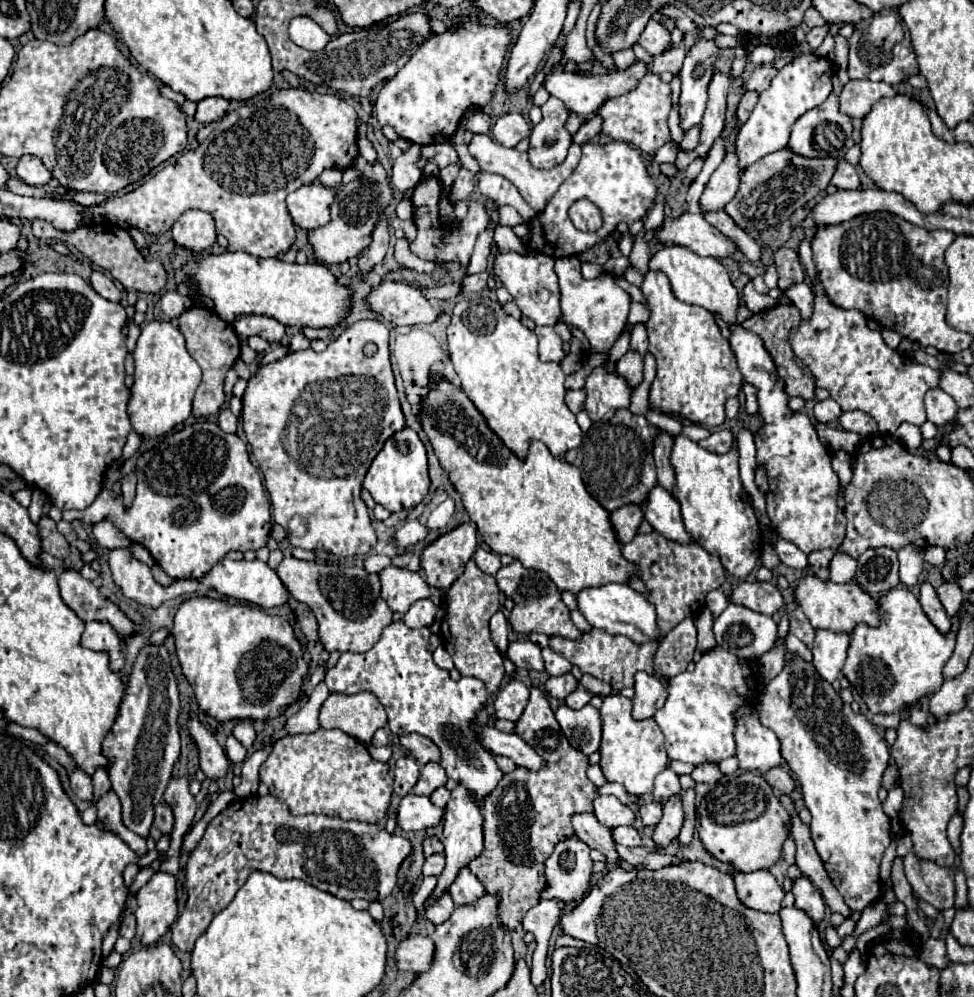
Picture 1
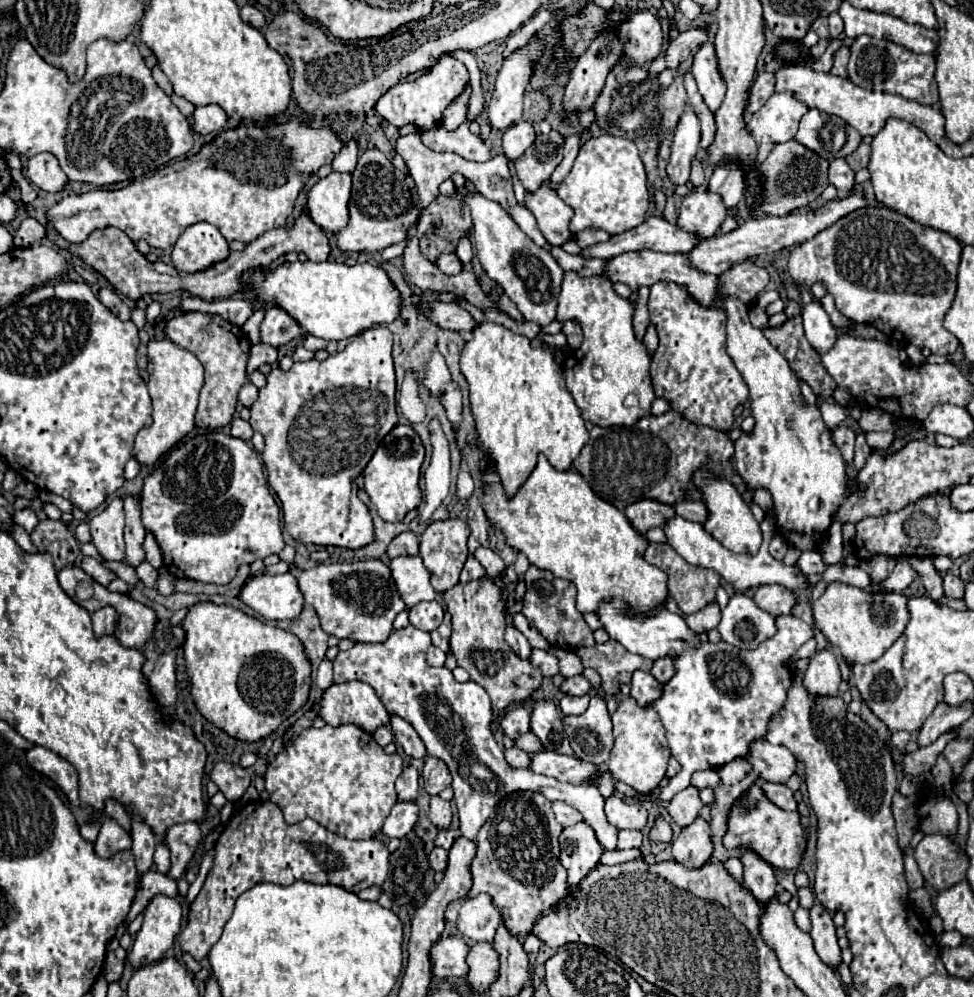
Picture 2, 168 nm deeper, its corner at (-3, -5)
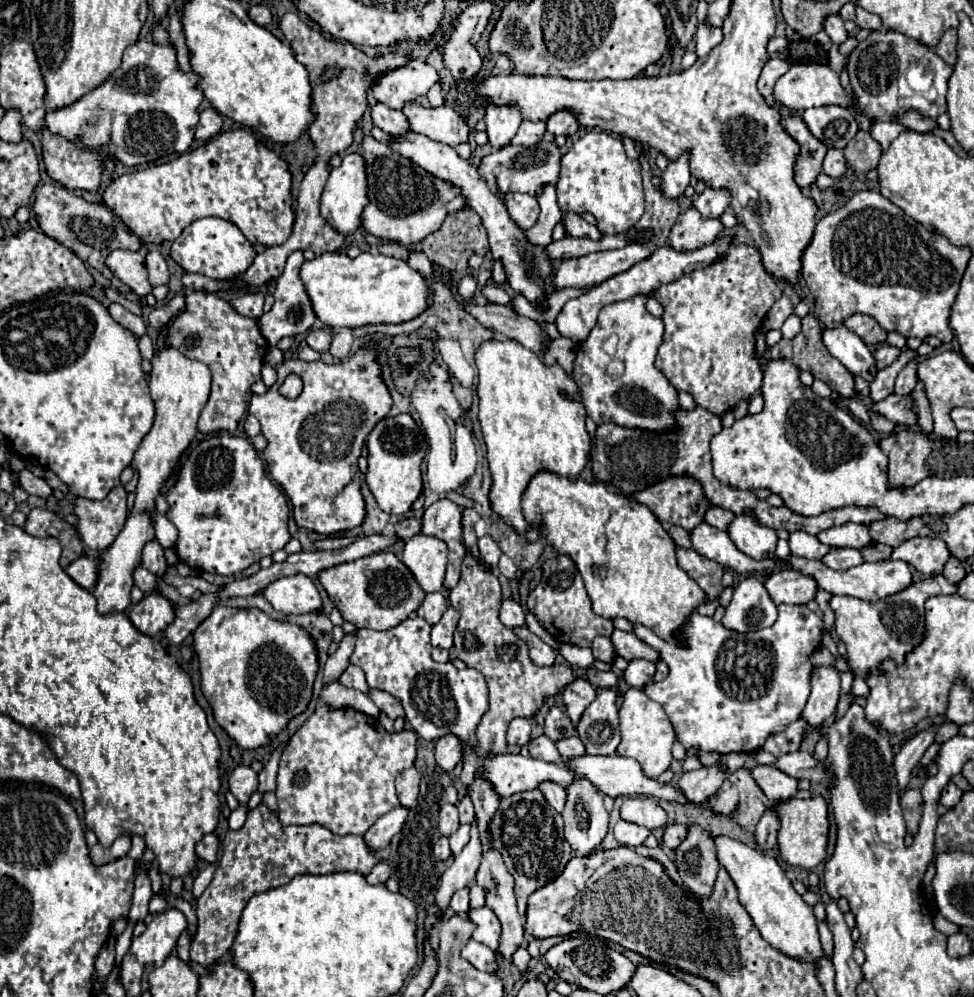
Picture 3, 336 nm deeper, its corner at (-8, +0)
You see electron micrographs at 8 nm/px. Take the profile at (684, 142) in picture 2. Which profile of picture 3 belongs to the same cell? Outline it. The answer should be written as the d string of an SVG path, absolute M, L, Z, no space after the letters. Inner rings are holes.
M684 151L676 161L670 161L662 173L662 193L666 197L680 197L690 183L690 151Z

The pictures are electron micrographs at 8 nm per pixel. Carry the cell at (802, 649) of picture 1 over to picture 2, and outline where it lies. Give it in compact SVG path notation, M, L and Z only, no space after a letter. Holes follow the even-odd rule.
M735 594L729 600L717 628L725 642L743 650L757 648L763 640L769 640L777 632L775 618L761 610L753 598L745 594Z

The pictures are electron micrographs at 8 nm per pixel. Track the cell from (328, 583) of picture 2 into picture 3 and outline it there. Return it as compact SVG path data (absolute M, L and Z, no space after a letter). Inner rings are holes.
M380 551L350 563L340 563L318 573L322 587L326 589L334 607L342 613L344 621L354 623L358 629L388 631L414 613L424 599L422 589L410 575L408 567L390 551Z

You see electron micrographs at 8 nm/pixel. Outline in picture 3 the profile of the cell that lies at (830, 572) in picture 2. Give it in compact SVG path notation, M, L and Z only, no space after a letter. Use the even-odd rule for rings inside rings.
M914 537L912 541L906 541L904 545L896 547L888 559L906 561L908 565L916 567L922 575L934 577L944 571L950 553L944 541L936 541L932 537Z

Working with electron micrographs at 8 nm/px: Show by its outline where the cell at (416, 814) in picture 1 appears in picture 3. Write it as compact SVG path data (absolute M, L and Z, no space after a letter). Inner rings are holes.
M396 807L392 809L390 813L386 813L384 817L380 817L364 835L364 839L368 841L368 845L372 849L382 849L390 843L390 839L400 833L404 829L404 823L406 823L406 817L408 817L408 809L406 807Z

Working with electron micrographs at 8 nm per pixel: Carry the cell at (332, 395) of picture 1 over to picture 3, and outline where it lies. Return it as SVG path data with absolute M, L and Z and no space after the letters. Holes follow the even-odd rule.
M374 343L358 349L342 363L328 365L322 361L306 363L288 359L278 365L276 371L278 381L266 395L254 395L248 407L250 415L260 419L262 433L268 439L262 457L268 463L272 479L290 497L298 527L320 535L336 535L358 527L360 521L324 521L324 515L320 515L320 501L334 503L338 493L352 481L370 431L392 409L392 395L382 379L382 365L378 363ZM288 373L298 373L304 381L298 399L286 399L278 393Z

